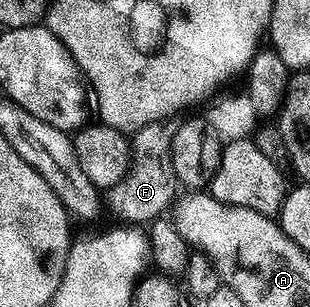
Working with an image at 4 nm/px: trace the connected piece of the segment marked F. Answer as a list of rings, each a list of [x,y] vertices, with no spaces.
[[[168,119],[154,125],[142,125],[130,138],[131,165],[123,178],[105,193],[106,208],[108,205],[112,215],[120,217],[120,222],[151,223],[162,218],[176,200],[177,182],[171,171],[171,144],[176,128],[176,122]]]

